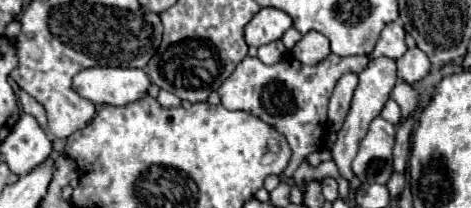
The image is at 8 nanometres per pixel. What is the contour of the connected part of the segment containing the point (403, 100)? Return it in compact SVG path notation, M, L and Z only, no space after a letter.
M402 81L397 83L391 92L390 98L395 100L401 109L402 117L399 122L400 124L404 122L410 113L416 108L417 91L410 84Z

